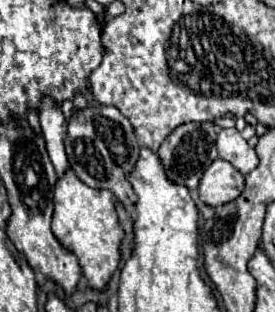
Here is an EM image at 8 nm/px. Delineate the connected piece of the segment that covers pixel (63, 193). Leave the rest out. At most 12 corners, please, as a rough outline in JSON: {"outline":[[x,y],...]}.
{"outline":[[56,180],[52,232],[104,290],[124,236],[114,194]]}

